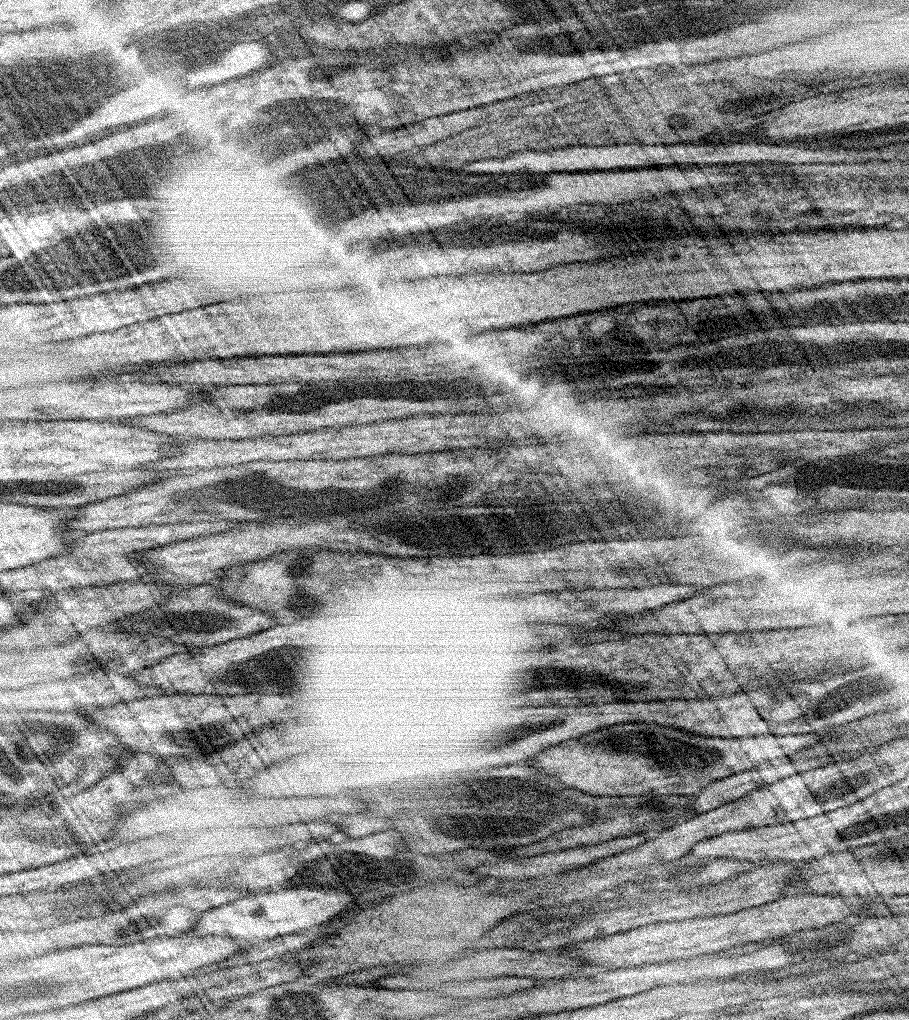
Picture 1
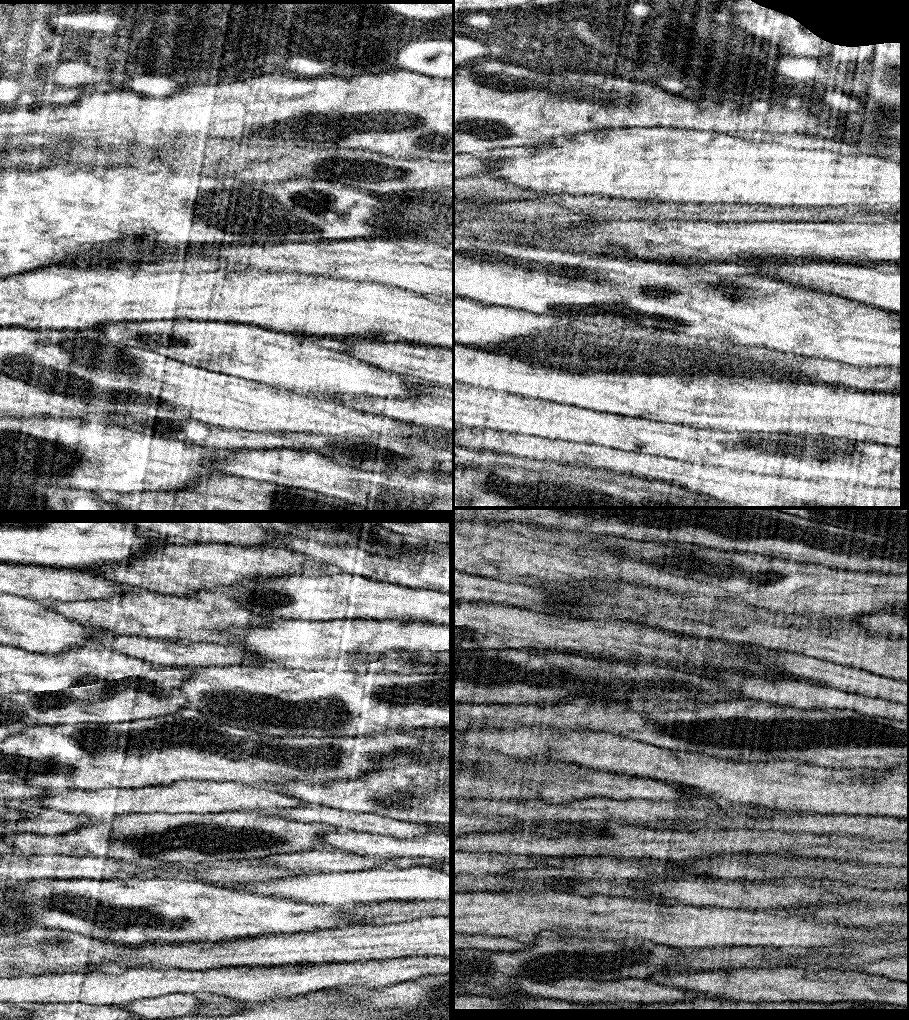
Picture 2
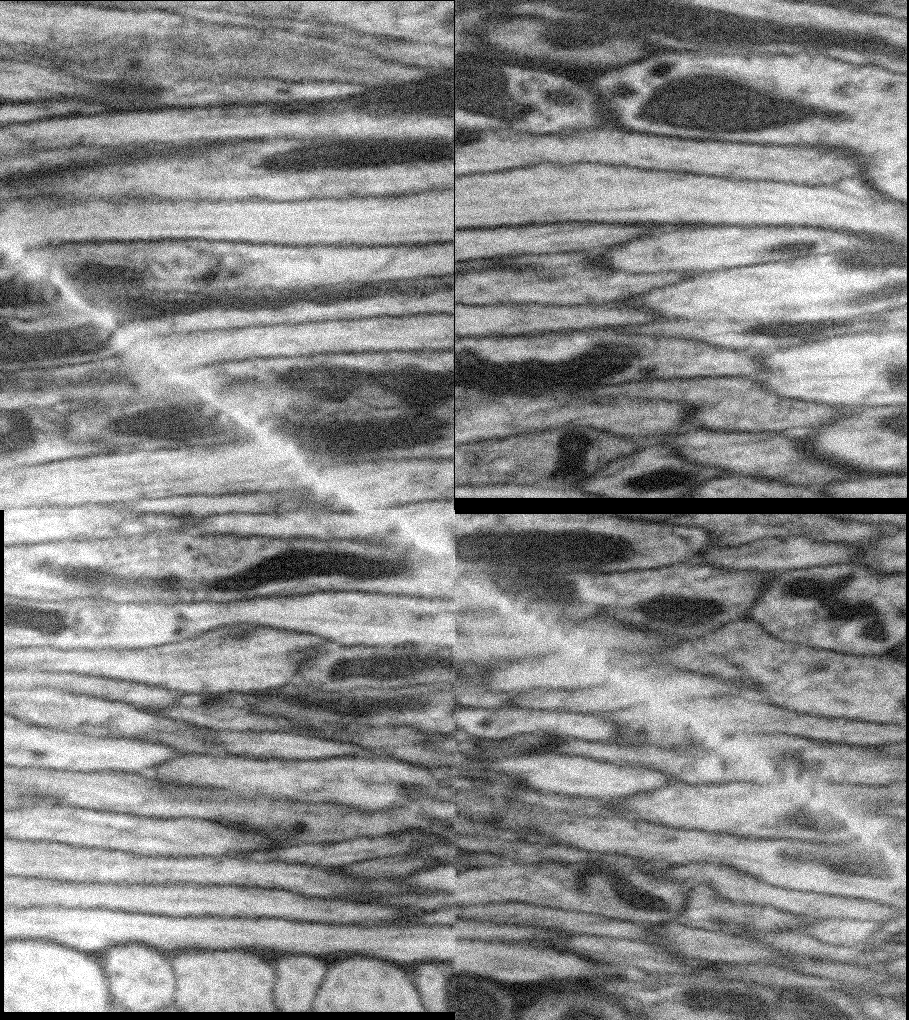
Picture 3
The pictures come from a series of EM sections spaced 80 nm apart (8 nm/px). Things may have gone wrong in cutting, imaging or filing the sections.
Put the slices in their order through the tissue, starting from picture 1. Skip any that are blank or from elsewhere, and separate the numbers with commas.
1, 3, 2

